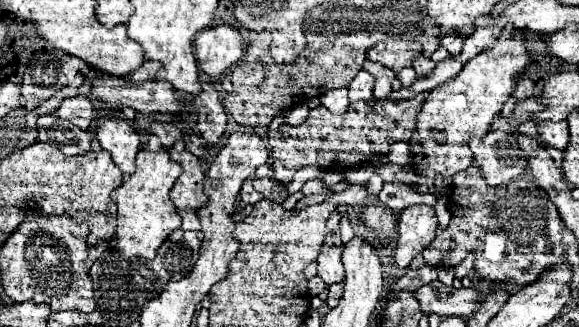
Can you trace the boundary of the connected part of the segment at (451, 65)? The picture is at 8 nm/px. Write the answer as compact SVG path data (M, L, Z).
M466 38L460 56L456 56L456 58L446 58L446 60L438 62L436 68L432 70L432 74L428 74L428 76L424 76L424 78L416 78L416 82L414 82L412 86L408 86L408 88L400 88L400 90L390 92L390 96L384 98L384 100L394 100L394 102L398 102L398 100L410 100L410 98L416 98L420 92L430 92L432 88L436 88L436 86L440 86L440 84L444 84L444 82L456 78L456 74L464 68L464 64L466 64L472 56L476 56L478 52L480 52L480 50L472 50L472 46L470 46L470 50L468 50L468 38Z

